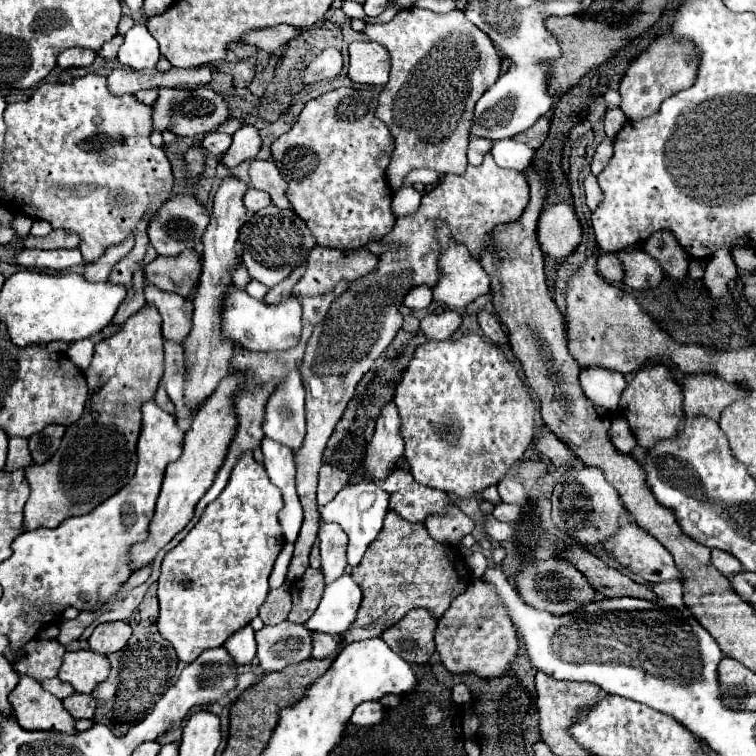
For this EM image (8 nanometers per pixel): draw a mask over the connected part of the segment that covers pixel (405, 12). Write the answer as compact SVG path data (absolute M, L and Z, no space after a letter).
M419 7L401 9L389 23L369 21L363 29L363 35L367 35L369 41L383 45L391 55L391 77L379 95L379 105L375 111L379 121L389 125L389 131L395 139L393 159L387 167L387 181L391 189L397 191L403 177L411 169L419 167L433 169L441 175L463 173L467 167L467 143L469 125L473 119L473 105L501 75L501 55L489 35L475 27L463 11L437 15Z

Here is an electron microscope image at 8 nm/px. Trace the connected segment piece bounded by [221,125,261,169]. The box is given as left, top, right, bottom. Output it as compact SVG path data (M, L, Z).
M243 125L239 131L235 131L233 143L227 149L227 153L221 157L221 163L229 169L237 167L239 163L253 159L259 153L259 147L261 147L261 137L257 129L251 125Z

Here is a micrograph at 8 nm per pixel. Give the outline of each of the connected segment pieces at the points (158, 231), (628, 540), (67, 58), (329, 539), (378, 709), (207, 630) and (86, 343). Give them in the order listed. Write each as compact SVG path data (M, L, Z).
M173 195L149 221L147 227L147 235L149 241L153 245L153 249L159 255L179 255L185 249L195 249L201 243L201 237L205 233L209 225L209 215L205 211L205 207L201 207L197 203L197 199L193 195Z
M631 515L625 517L623 527L619 529L617 535L613 535L609 541L605 541L605 549L607 549L609 557L617 559L629 571L641 575L651 585L661 583L661 581L669 581L669 579L683 579L683 573L677 569L677 565L673 561L673 555L669 555L669 551L655 537L651 537L637 523L633 523Z
M67 49L65 53L59 55L57 65L61 69L69 69L69 67L89 67L95 59L95 53L89 49Z
M325 523L319 529L321 571L325 583L337 579L347 567L347 533L337 523Z
M379 701L359 703L351 715L351 721L359 727L371 727L383 719L383 705Z
M243 451L221 495L205 507L201 519L187 533L187 537L177 547L167 551L161 563L161 577L157 581L157 597L161 609L157 627L159 633L175 647L175 653L183 663L195 661L205 649L221 647L235 631L243 629L257 617L257 611L269 593L267 577L271 575L275 557L285 543L279 523L281 509L281 491L269 481L263 465L253 459L253 453Z
M81 339L73 345L69 345L69 351L67 355L73 359L73 363L79 367L79 369L87 369L89 363L91 363L91 357L93 357L93 351L95 351L95 343L91 339Z

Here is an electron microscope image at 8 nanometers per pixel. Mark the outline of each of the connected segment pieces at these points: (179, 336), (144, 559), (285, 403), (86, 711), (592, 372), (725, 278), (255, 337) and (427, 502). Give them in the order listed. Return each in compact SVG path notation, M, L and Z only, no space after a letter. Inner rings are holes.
M145 285L145 303L155 305L163 317L163 337L173 341L183 341L185 333L189 333L193 303L177 293L161 291L153 285Z
M225 377L215 389L215 393L193 415L191 427L185 433L181 457L167 465L155 513L149 523L149 535L145 541L133 543L129 547L131 571L139 571L151 565L155 555L193 519L193 509L197 501L203 497L205 489L209 489L209 485L213 483L213 477L221 467L221 457L225 457L225 449L233 439L233 409L229 409L229 393L235 393L237 385L241 385L241 377L233 377L233 381Z
M287 369L285 379L275 387L265 405L263 433L293 451L297 451L305 437L305 391L299 371Z
M71 695L63 699L65 709L75 717L75 719L93 719L95 715L95 699L91 695Z
M593 367L593 369L581 369L581 387L585 395L599 407L605 407L609 411L617 411L621 391L625 389L625 379L617 371Z
M717 249L709 261L703 275L705 285L713 293L713 297L721 297L727 291L727 285L731 279L737 277L737 267L733 261L733 255L729 249Z
M243 289L229 293L229 305L225 305L225 335L235 345L245 345L253 351L285 351L297 345L301 335L301 305L287 297L279 305L265 305L259 299L249 297Z
M393 469L389 479L377 481L377 485L391 493L389 507L407 521L423 523L427 515L439 513L451 505L451 499L445 493L417 485L411 473L403 469Z

